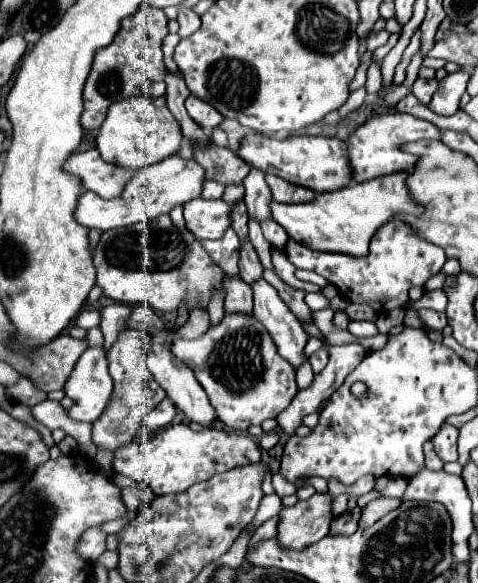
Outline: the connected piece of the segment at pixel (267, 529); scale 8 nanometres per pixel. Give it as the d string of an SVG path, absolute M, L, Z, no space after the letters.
M279 516L263 522L263 524L255 530L255 536L253 536L253 540L249 542L249 548L251 548L251 544L257 544L259 540L265 540L265 538L275 536L275 534L277 534L277 522L279 522Z

